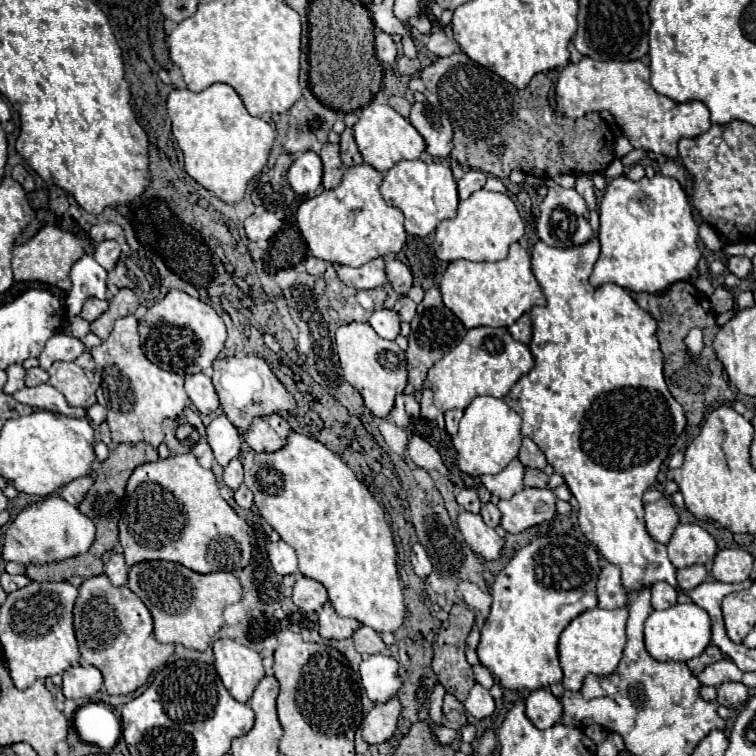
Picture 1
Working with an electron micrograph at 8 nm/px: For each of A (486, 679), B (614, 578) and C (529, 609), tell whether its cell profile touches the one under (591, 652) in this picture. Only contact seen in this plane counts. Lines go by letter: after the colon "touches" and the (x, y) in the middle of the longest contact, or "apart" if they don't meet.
A: apart
B: touches (611, 609)
C: touches (561, 634)

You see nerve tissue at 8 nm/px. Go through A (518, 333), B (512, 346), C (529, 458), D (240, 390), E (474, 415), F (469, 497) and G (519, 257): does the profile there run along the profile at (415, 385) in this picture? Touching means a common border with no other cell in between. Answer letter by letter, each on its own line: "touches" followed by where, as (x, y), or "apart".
A: apart
B: touches (445, 354)
C: apart
D: apart
E: apart
F: apart
G: touches (450, 309)

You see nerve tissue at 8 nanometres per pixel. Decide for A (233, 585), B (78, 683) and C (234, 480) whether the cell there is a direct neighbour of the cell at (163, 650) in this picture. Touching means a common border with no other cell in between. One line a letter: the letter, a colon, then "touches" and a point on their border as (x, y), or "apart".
A: touches (151, 616)
B: touches (97, 669)
C: apart

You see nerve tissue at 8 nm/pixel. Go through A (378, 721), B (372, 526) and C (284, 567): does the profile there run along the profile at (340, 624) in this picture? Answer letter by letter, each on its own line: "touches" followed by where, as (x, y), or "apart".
A: apart
B: touches (342, 615)
C: apart

